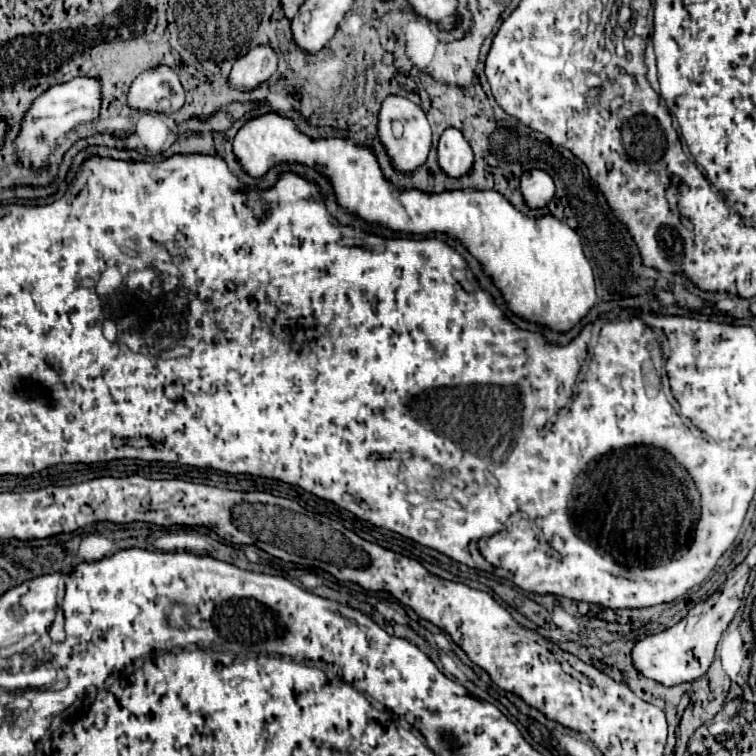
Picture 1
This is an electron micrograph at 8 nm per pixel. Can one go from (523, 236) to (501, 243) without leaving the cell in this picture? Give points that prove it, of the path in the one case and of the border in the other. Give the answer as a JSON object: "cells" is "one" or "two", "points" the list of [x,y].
{"cells":"one","points":[[512,243]]}

